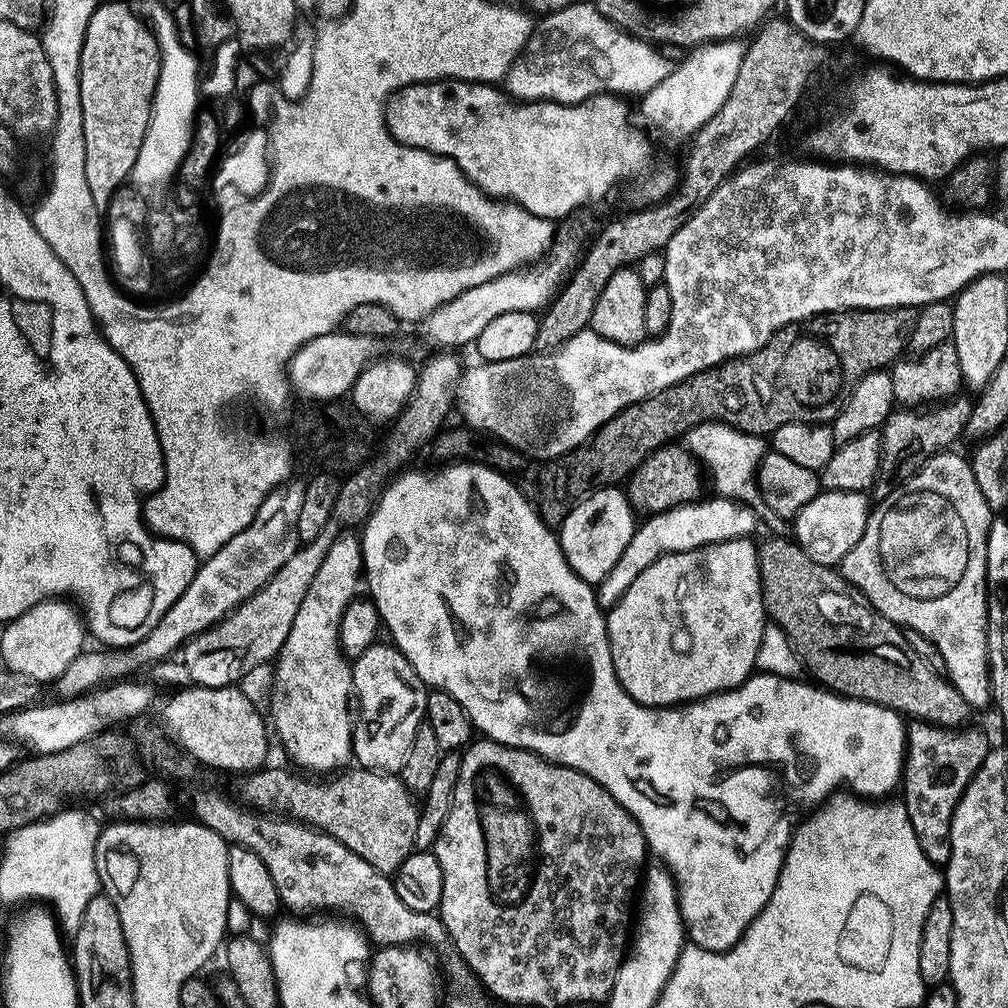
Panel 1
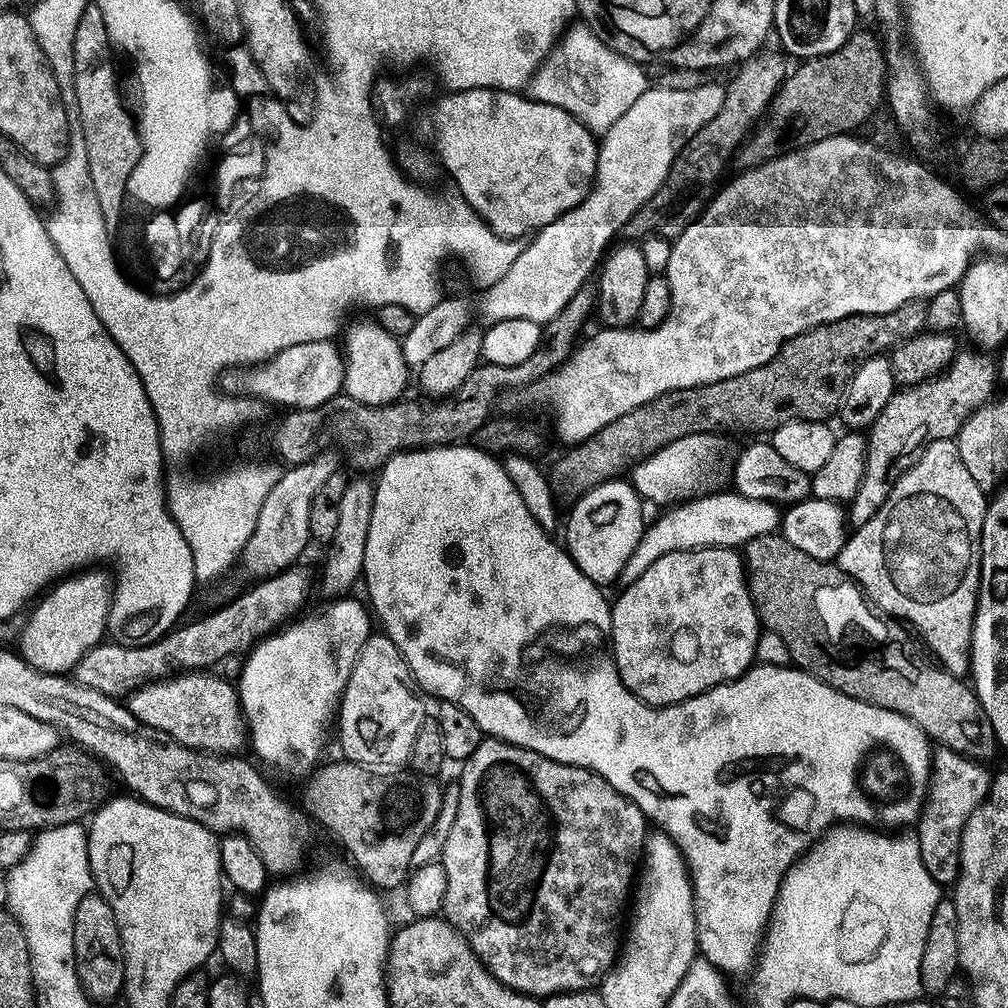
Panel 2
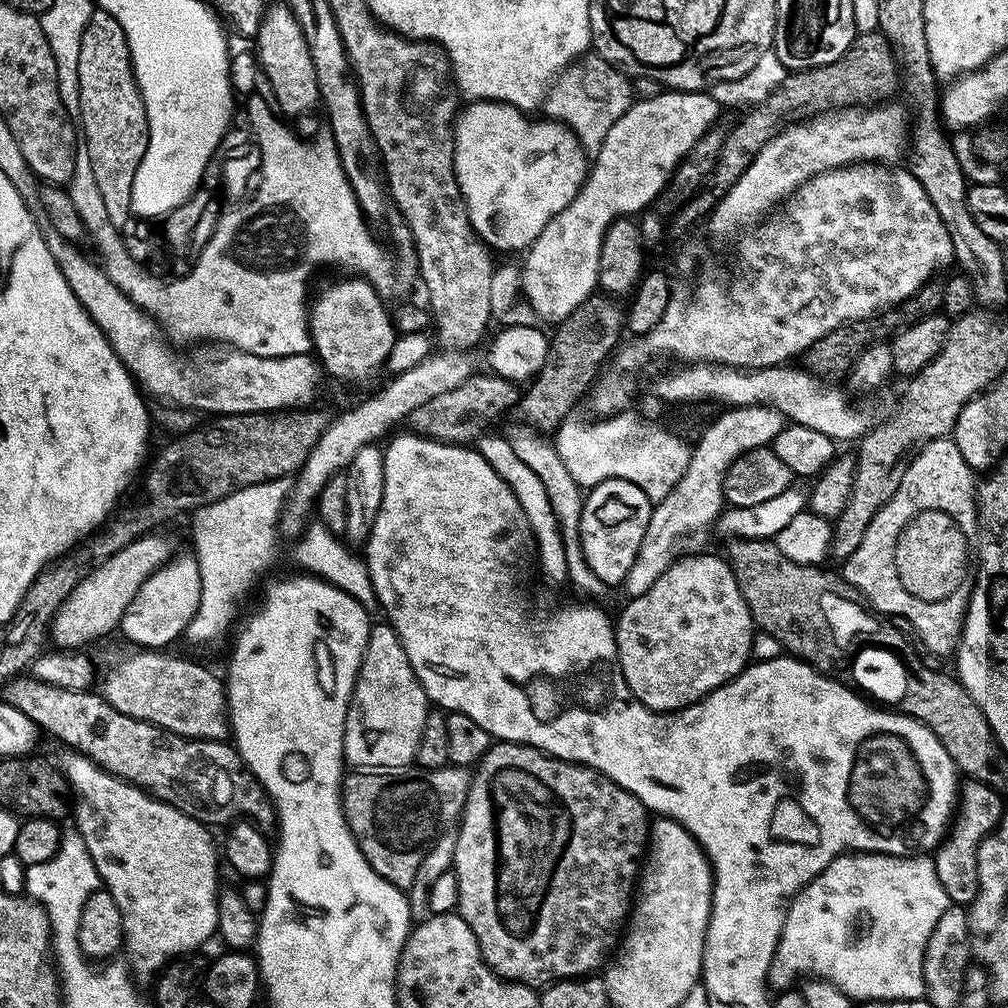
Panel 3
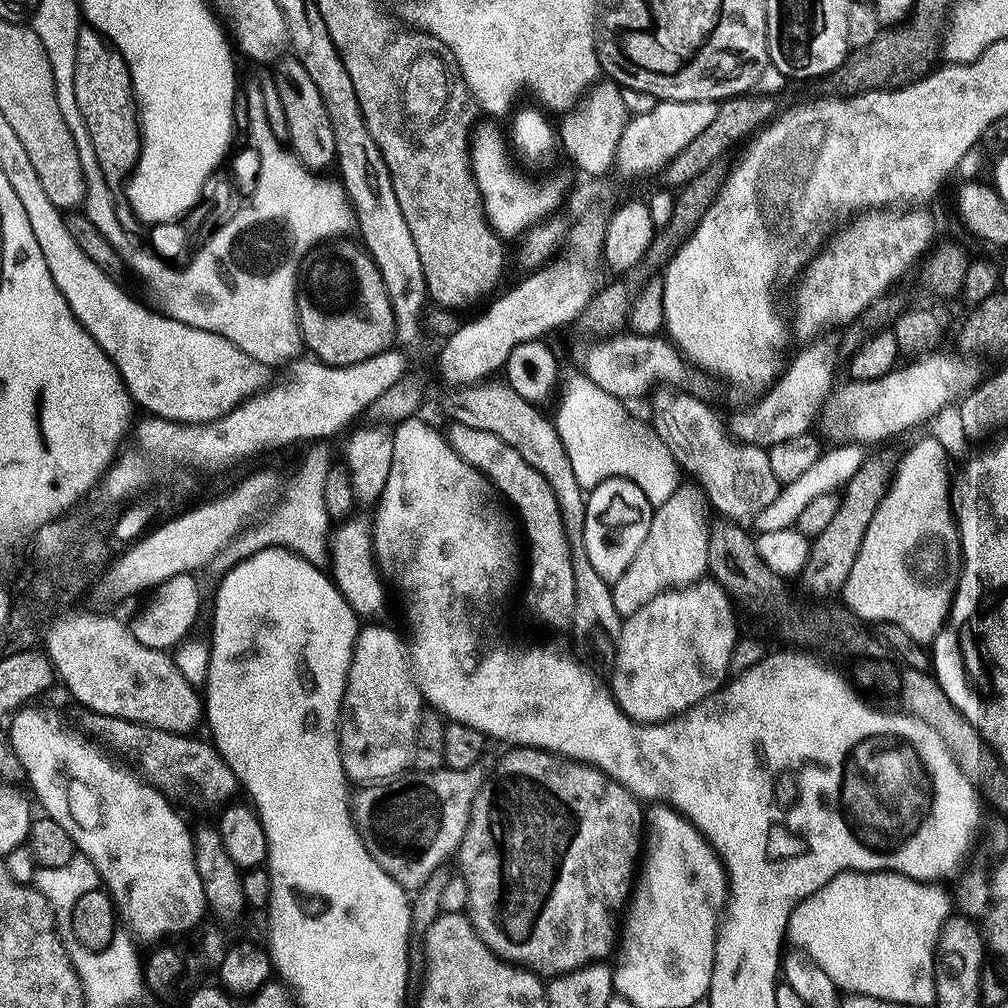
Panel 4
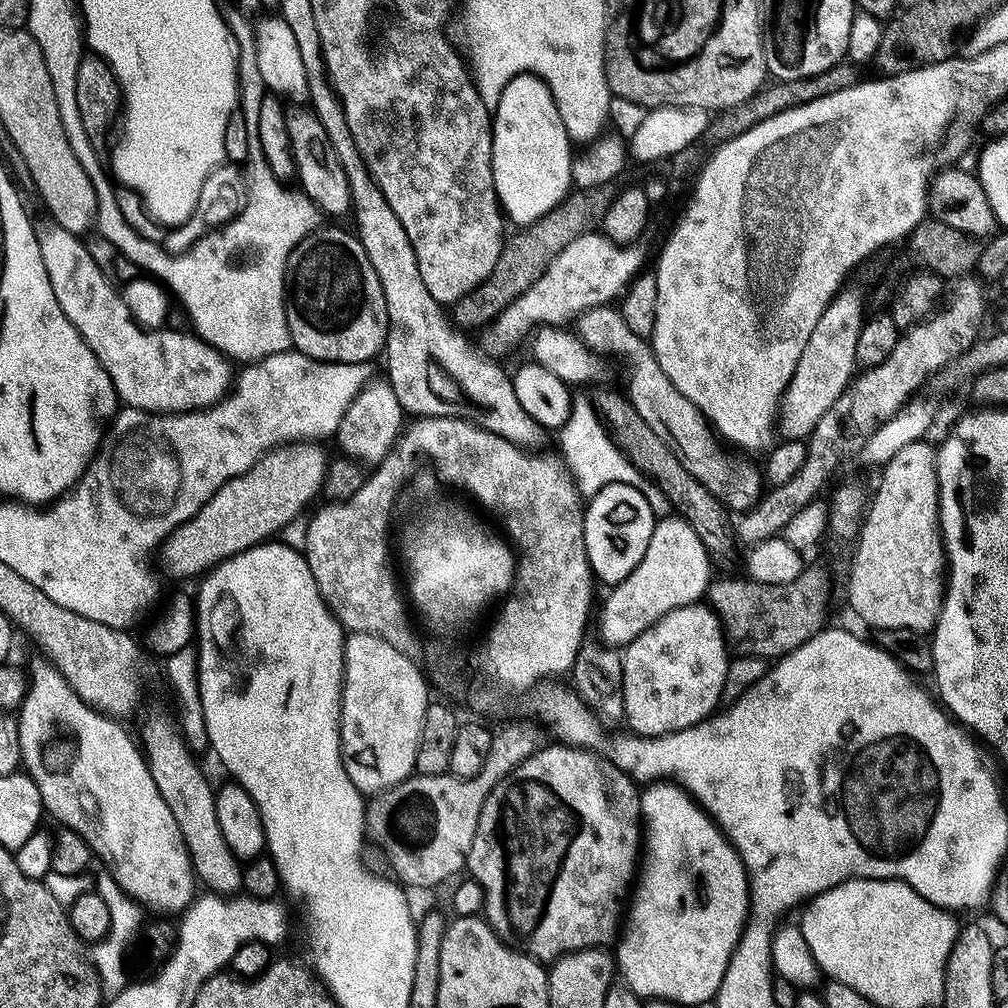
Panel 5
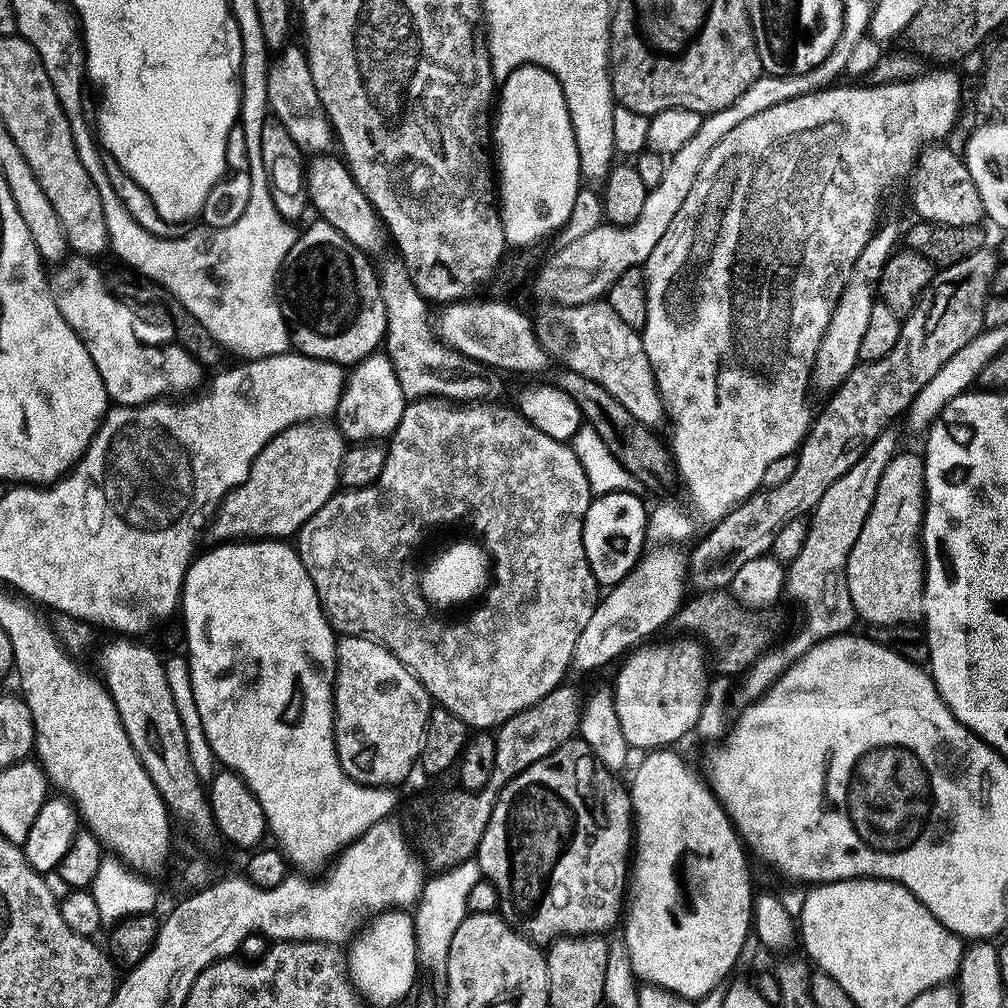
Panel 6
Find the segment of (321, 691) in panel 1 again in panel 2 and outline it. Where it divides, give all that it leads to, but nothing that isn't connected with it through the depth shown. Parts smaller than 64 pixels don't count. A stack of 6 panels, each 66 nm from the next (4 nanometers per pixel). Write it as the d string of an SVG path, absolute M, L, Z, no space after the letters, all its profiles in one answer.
M360 474L347 481L339 503L338 526L332 542L327 545L328 557L324 560L324 592L328 598L343 597L361 579L366 558L366 534L370 534L370 514L374 514L375 493L375 483L367 475Z

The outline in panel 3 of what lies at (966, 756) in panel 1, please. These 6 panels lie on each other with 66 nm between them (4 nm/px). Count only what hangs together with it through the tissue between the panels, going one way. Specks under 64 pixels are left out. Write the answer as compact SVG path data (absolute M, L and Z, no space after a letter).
M968 780L959 789L958 807L954 812L954 819L940 842L940 847L935 849L934 863L938 882L942 882L942 890L946 890L949 901L956 906L971 905L972 899L978 890L978 866L976 855L984 838L996 829L1001 816L1005 815L1006 808L1000 801L1001 793L989 784L979 784L977 780Z

